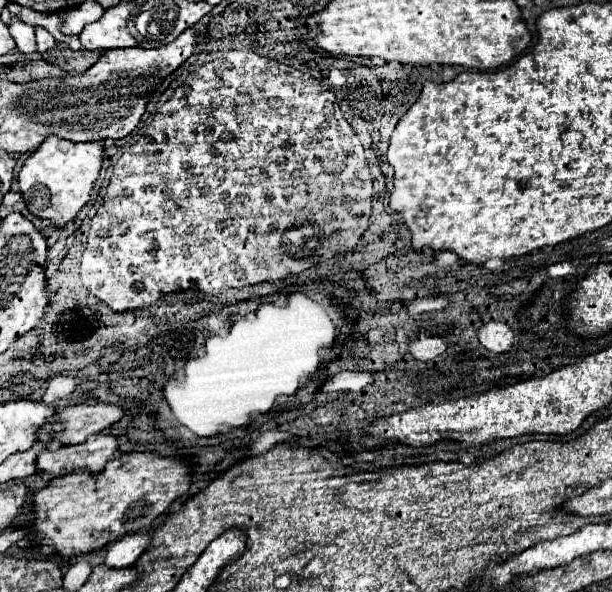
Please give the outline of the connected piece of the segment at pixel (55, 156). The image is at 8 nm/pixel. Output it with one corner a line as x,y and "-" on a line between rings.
57,136
45,138
41,146
25,160
17,176
29,212
33,212
39,218
51,220
51,224
57,228
65,226
87,204
89,192
97,180
101,164
103,164
103,142
99,140
71,142
61,140

